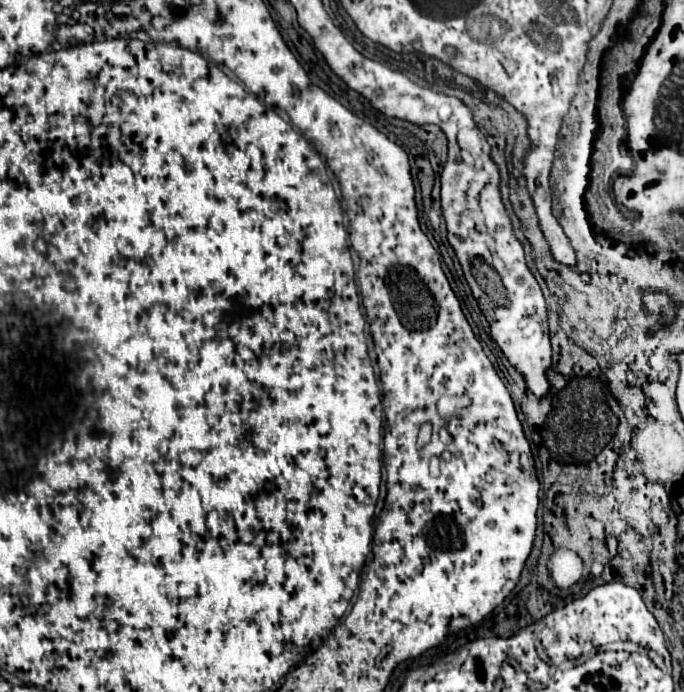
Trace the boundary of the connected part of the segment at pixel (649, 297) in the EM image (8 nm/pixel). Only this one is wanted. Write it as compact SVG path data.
M645 293L643 299L645 299L645 303L647 303L647 307L649 307L651 311L659 311L661 305L665 305L667 295L659 295L659 293Z

